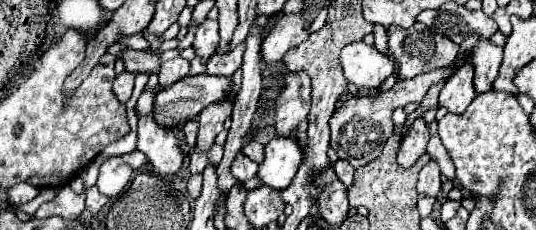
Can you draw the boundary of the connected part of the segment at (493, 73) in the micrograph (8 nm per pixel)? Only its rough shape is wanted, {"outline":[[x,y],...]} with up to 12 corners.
{"outline":[[480,38],[472,48],[474,86],[492,90],[502,48]]}

